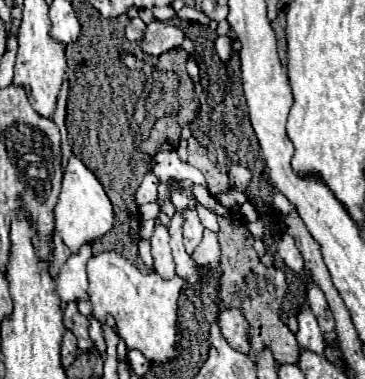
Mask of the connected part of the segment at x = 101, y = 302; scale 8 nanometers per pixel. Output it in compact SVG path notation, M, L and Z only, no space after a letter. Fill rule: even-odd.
M114 251L100 253L88 261L88 293L92 299L92 313L112 315L116 319L118 335L128 349L138 349L148 361L168 363L180 355L178 331L178 297L184 287L180 277L160 279L156 273L142 273L122 255Z

